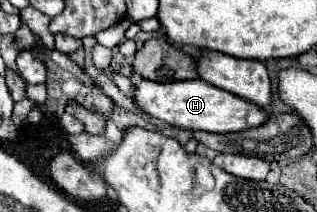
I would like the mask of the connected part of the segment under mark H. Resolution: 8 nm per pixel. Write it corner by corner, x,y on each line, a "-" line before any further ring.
141,79
133,99
151,117
157,117
173,127
193,129
193,131
209,131
209,133
245,131
245,129
263,125
269,117
269,113
257,107
255,103
249,103
243,97
237,97
229,91
207,85
201,79
175,81
175,83
155,83
155,81

